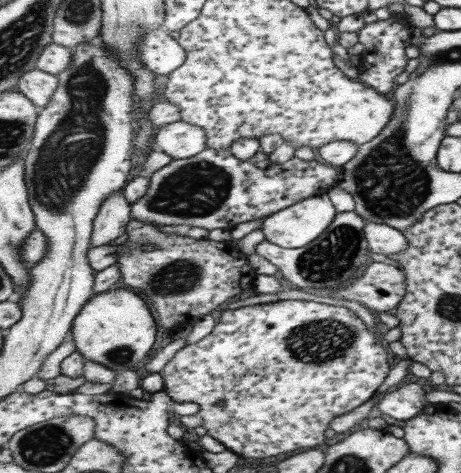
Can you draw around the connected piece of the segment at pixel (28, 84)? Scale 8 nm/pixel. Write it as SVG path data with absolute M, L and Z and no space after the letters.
M36 69L26 72L16 90L24 93L36 106L45 107L60 86L58 75Z

